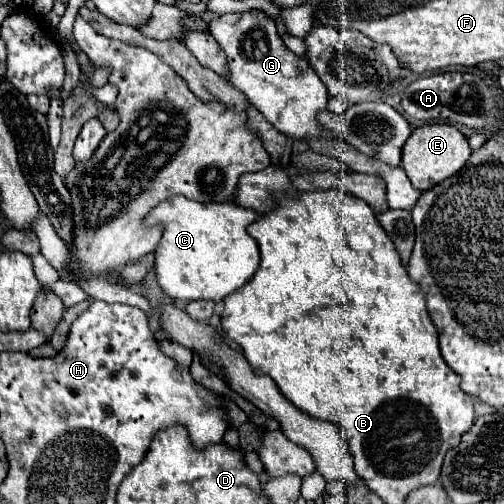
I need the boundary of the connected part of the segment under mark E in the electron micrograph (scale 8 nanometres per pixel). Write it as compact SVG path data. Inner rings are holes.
M423 124L411 132L403 146L403 170L407 172L411 184L417 190L431 188L433 184L439 184L447 176L453 176L453 172L459 172L465 166L465 160L471 156L471 148L467 144L467 138L451 124Z

